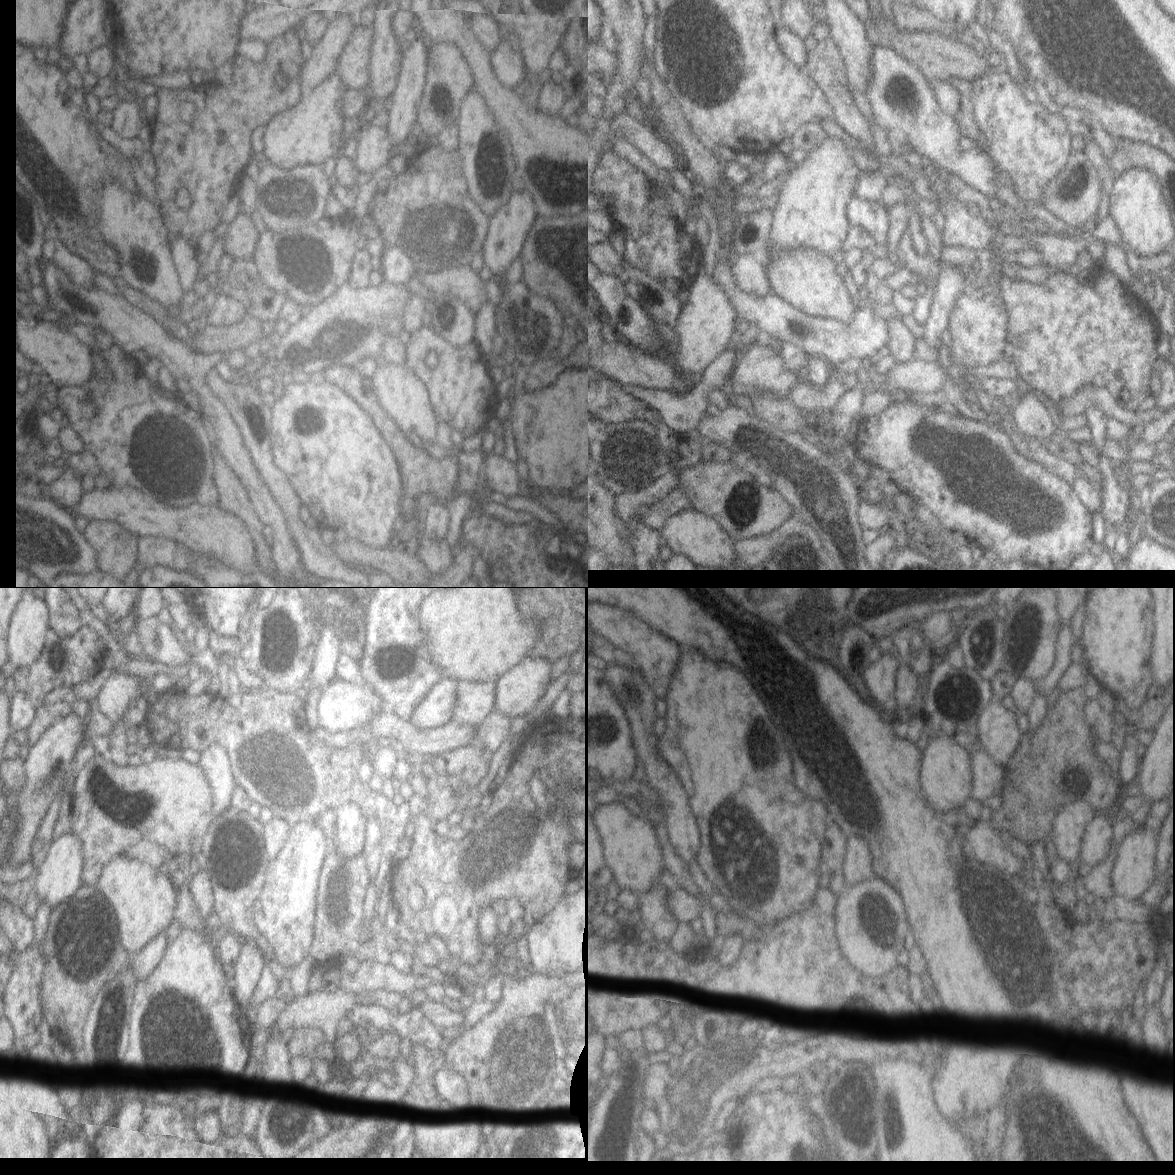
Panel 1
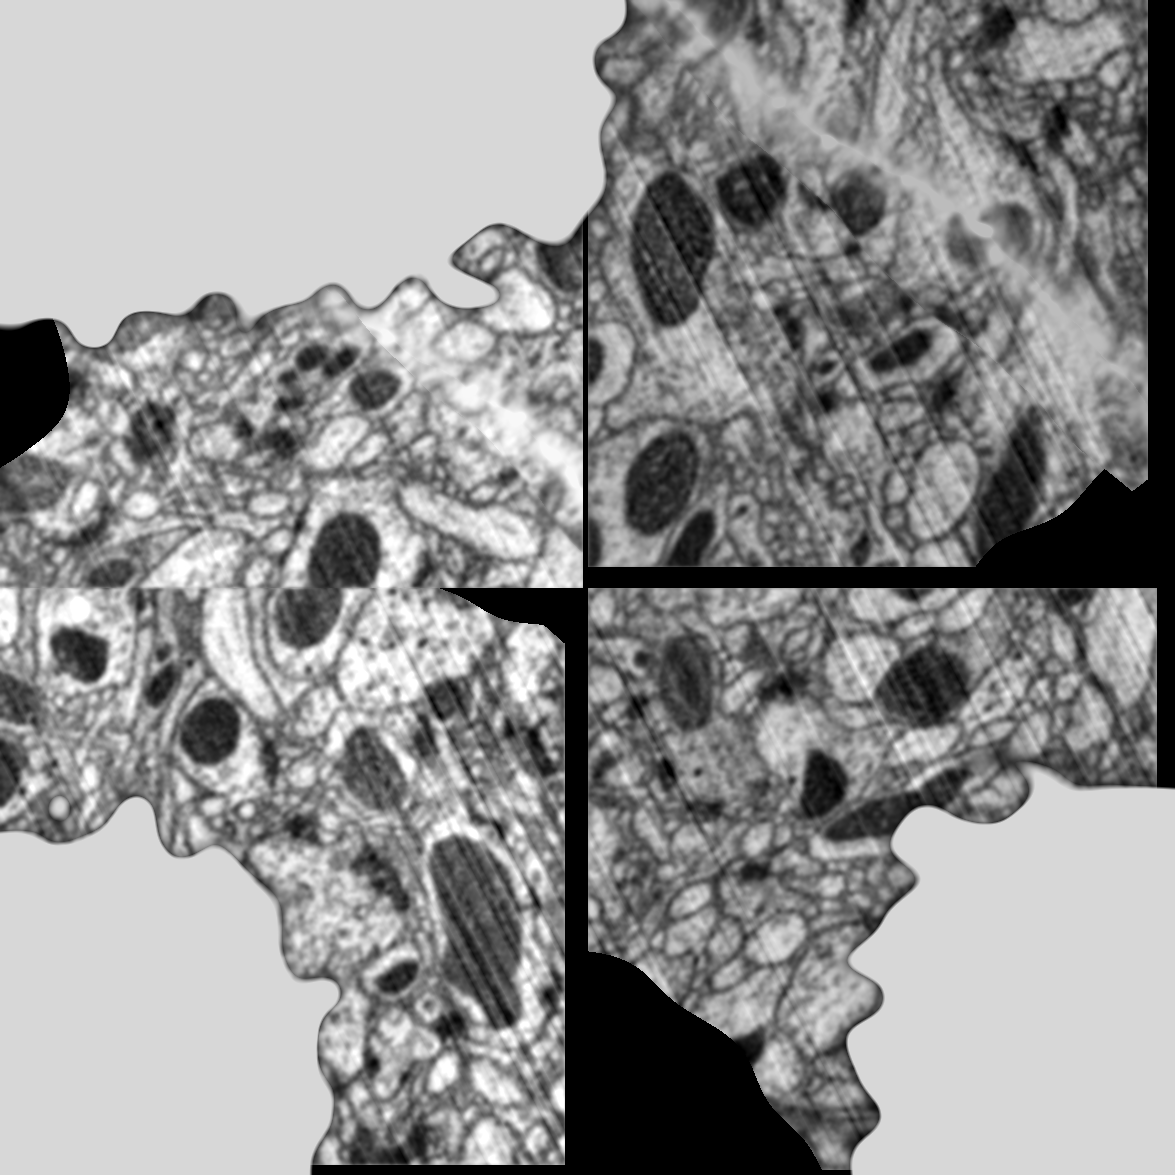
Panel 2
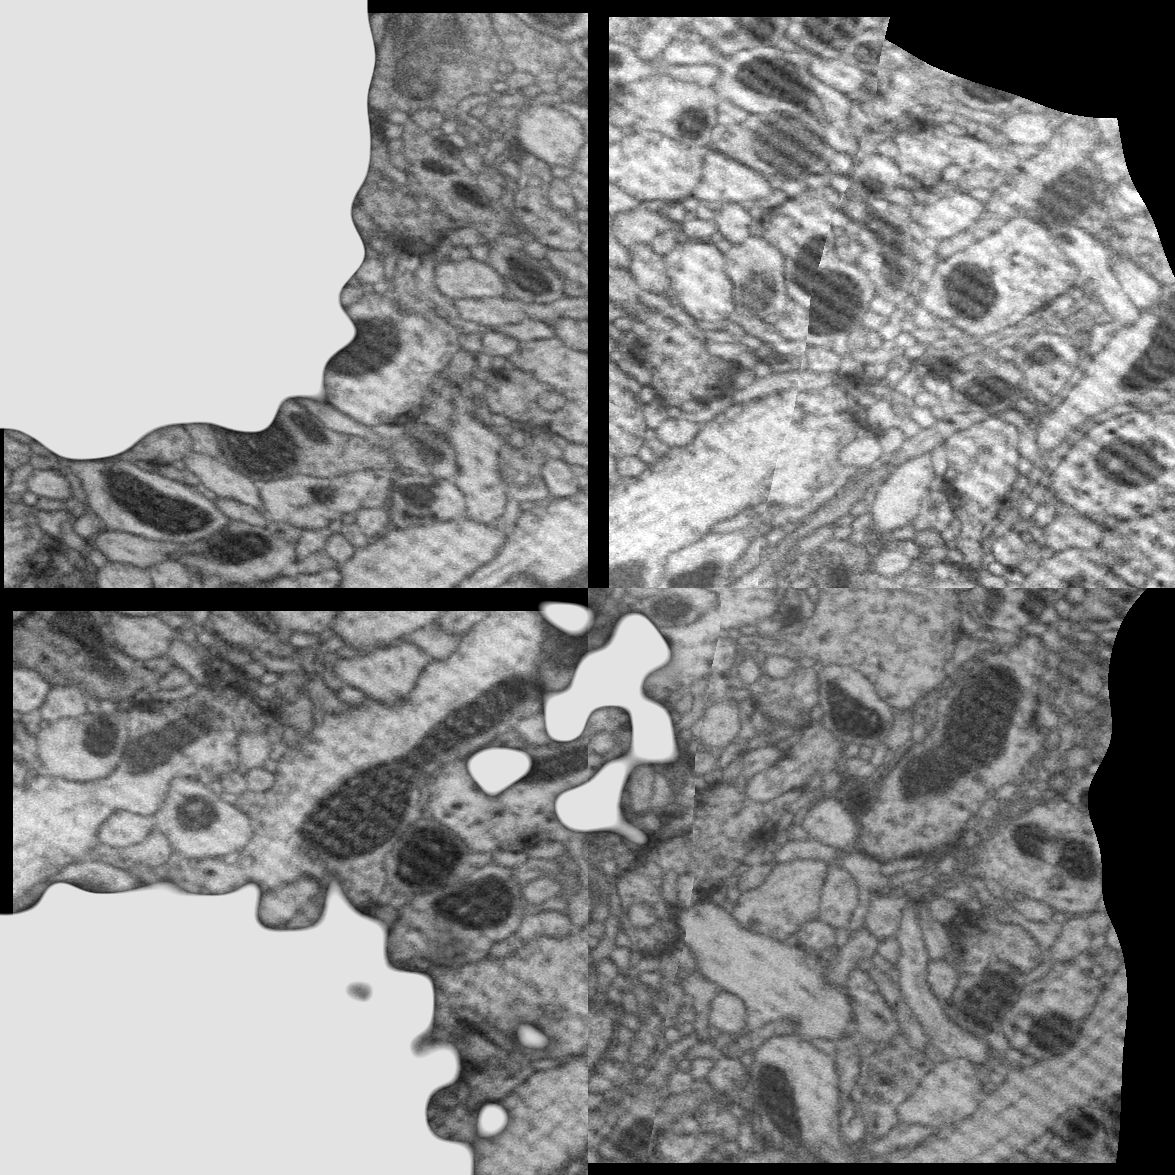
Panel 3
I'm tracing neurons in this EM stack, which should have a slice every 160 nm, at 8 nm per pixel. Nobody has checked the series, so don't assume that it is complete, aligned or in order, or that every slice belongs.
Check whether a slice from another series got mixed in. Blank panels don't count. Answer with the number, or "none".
none

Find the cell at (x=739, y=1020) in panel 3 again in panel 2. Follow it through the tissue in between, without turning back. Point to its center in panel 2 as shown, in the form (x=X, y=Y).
(x=1115, y=71)

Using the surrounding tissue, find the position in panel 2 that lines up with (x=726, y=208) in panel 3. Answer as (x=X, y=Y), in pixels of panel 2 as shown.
(x=486, y=246)

